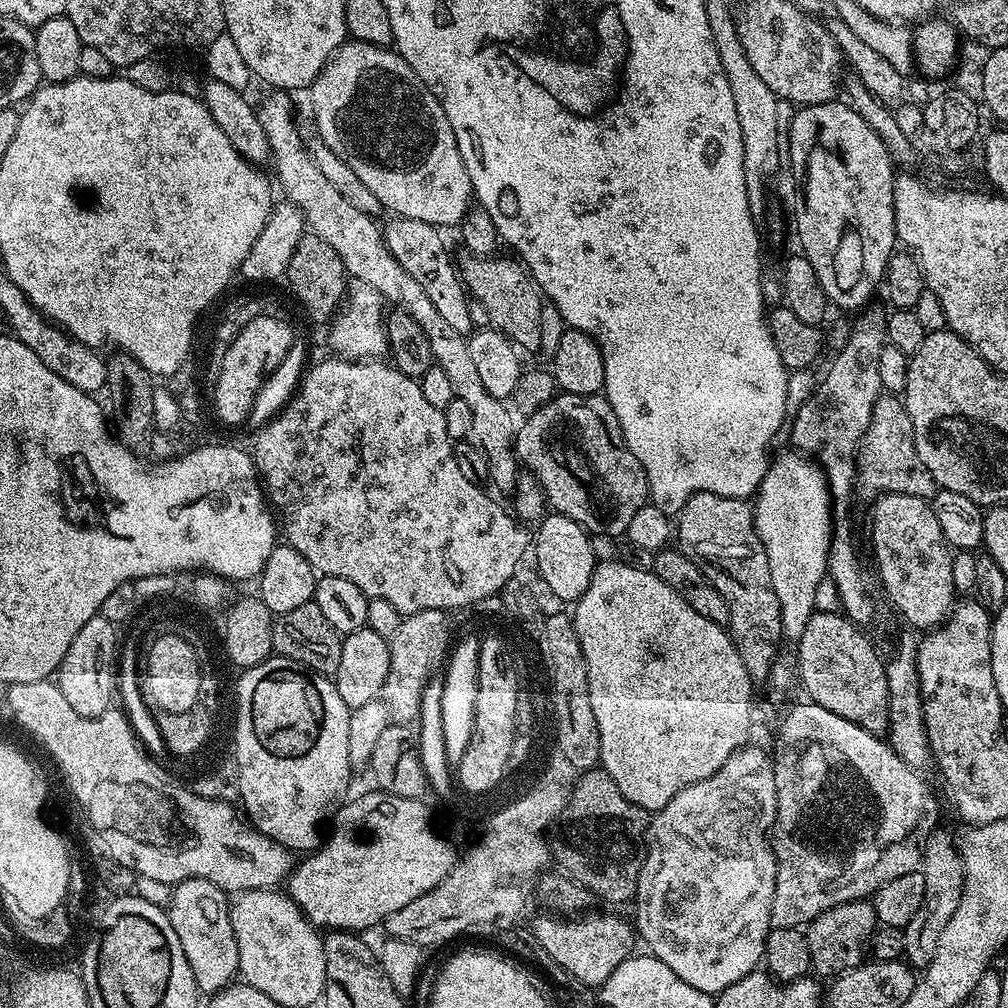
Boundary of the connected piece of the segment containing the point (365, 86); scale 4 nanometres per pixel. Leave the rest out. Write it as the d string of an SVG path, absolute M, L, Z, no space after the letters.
M346 42L318 74L310 95L318 139L358 174L358 179L378 198L385 213L437 226L456 226L473 207L470 174L466 174L462 162L458 138L454 138L454 130L450 130L450 118L446 118L446 110L442 110L438 98L430 94L422 78L414 74L399 52L379 48L377 44Z

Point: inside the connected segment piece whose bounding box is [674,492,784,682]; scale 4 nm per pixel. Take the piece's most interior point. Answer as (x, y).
(717, 533)

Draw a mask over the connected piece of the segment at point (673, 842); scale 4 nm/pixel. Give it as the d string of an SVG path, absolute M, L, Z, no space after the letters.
M745 746L739 748L710 778L702 782L694 782L686 786L666 806L655 813L650 820L650 839L648 840L648 854L644 858L642 874L638 878L634 905L636 904L636 920L634 927L638 933L639 939L648 943L647 951L653 956L657 956L682 982L690 982L694 990L702 990L709 994L719 994L738 982L746 978L746 974L757 971L758 965L764 960L764 944L767 942L767 936L772 928L770 922L770 906L774 898L774 886L776 885L776 855L772 853L770 843L770 829L772 819L776 817L776 787L774 786L774 770L772 769L774 760L771 755L768 756L760 748Z

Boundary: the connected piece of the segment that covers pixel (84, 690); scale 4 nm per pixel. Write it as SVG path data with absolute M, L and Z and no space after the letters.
M97 614L74 634L66 658L62 658L60 667L54 676L54 683L62 690L66 702L73 710L83 716L101 716L113 707L112 695L116 692L116 632L117 625L106 617Z

